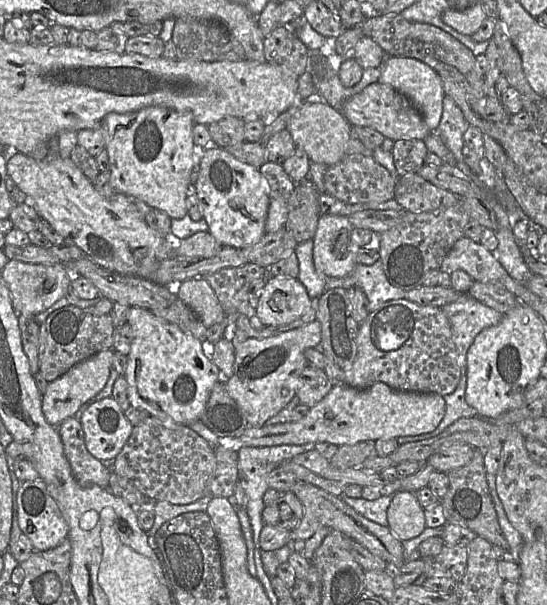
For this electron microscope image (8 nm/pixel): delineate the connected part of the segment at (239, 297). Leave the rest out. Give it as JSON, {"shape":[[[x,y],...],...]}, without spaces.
{"shape":[[[254,263],[239,267],[220,269],[204,276],[214,290],[226,315],[244,314],[248,318],[256,311],[249,303],[249,288],[260,278],[264,278],[267,269]]]}

